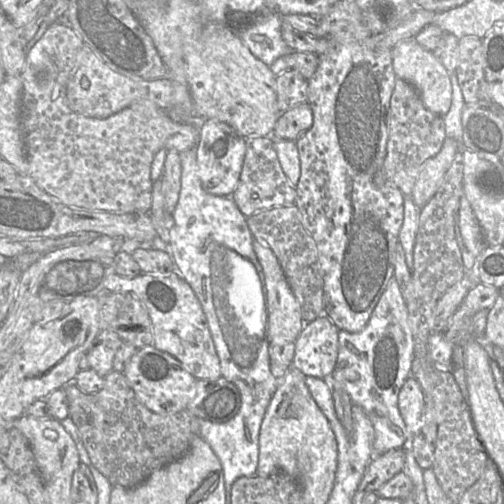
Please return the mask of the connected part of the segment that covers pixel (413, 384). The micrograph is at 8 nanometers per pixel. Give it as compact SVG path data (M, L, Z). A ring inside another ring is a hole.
M408 377L398 395L398 409L409 436L414 436L422 426L424 395L419 383Z

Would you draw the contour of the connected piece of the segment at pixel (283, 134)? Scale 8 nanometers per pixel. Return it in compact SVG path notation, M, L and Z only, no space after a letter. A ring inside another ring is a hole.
M307 103L299 104L281 113L271 137L275 140L296 141L313 124L313 112Z

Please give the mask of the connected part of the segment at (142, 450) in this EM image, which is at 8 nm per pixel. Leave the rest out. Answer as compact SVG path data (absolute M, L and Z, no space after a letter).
M111 371L110 373L108 373L104 377L103 388L94 394L86 394L82 392L74 383L69 383L61 389L63 389L66 394L68 408L69 408L69 418L71 418L74 424L76 425L78 433L88 452L92 464L101 474L103 474L110 481L110 483L113 486L117 485L117 486L122 486L124 488L136 487L142 482L144 482L156 470L159 470L164 466L168 465L169 463L181 458L188 451L192 440L195 437L199 436L200 421L207 421L207 420L200 420L199 418L193 416L186 410L172 415L161 415L152 412L138 400L123 373L117 371Z

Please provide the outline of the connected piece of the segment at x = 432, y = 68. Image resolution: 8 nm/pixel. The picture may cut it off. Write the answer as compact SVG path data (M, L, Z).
M406 39L392 49L392 63L396 76L409 82L418 91L431 112L444 116L449 111L452 103L450 75L432 51L420 46L415 39Z

